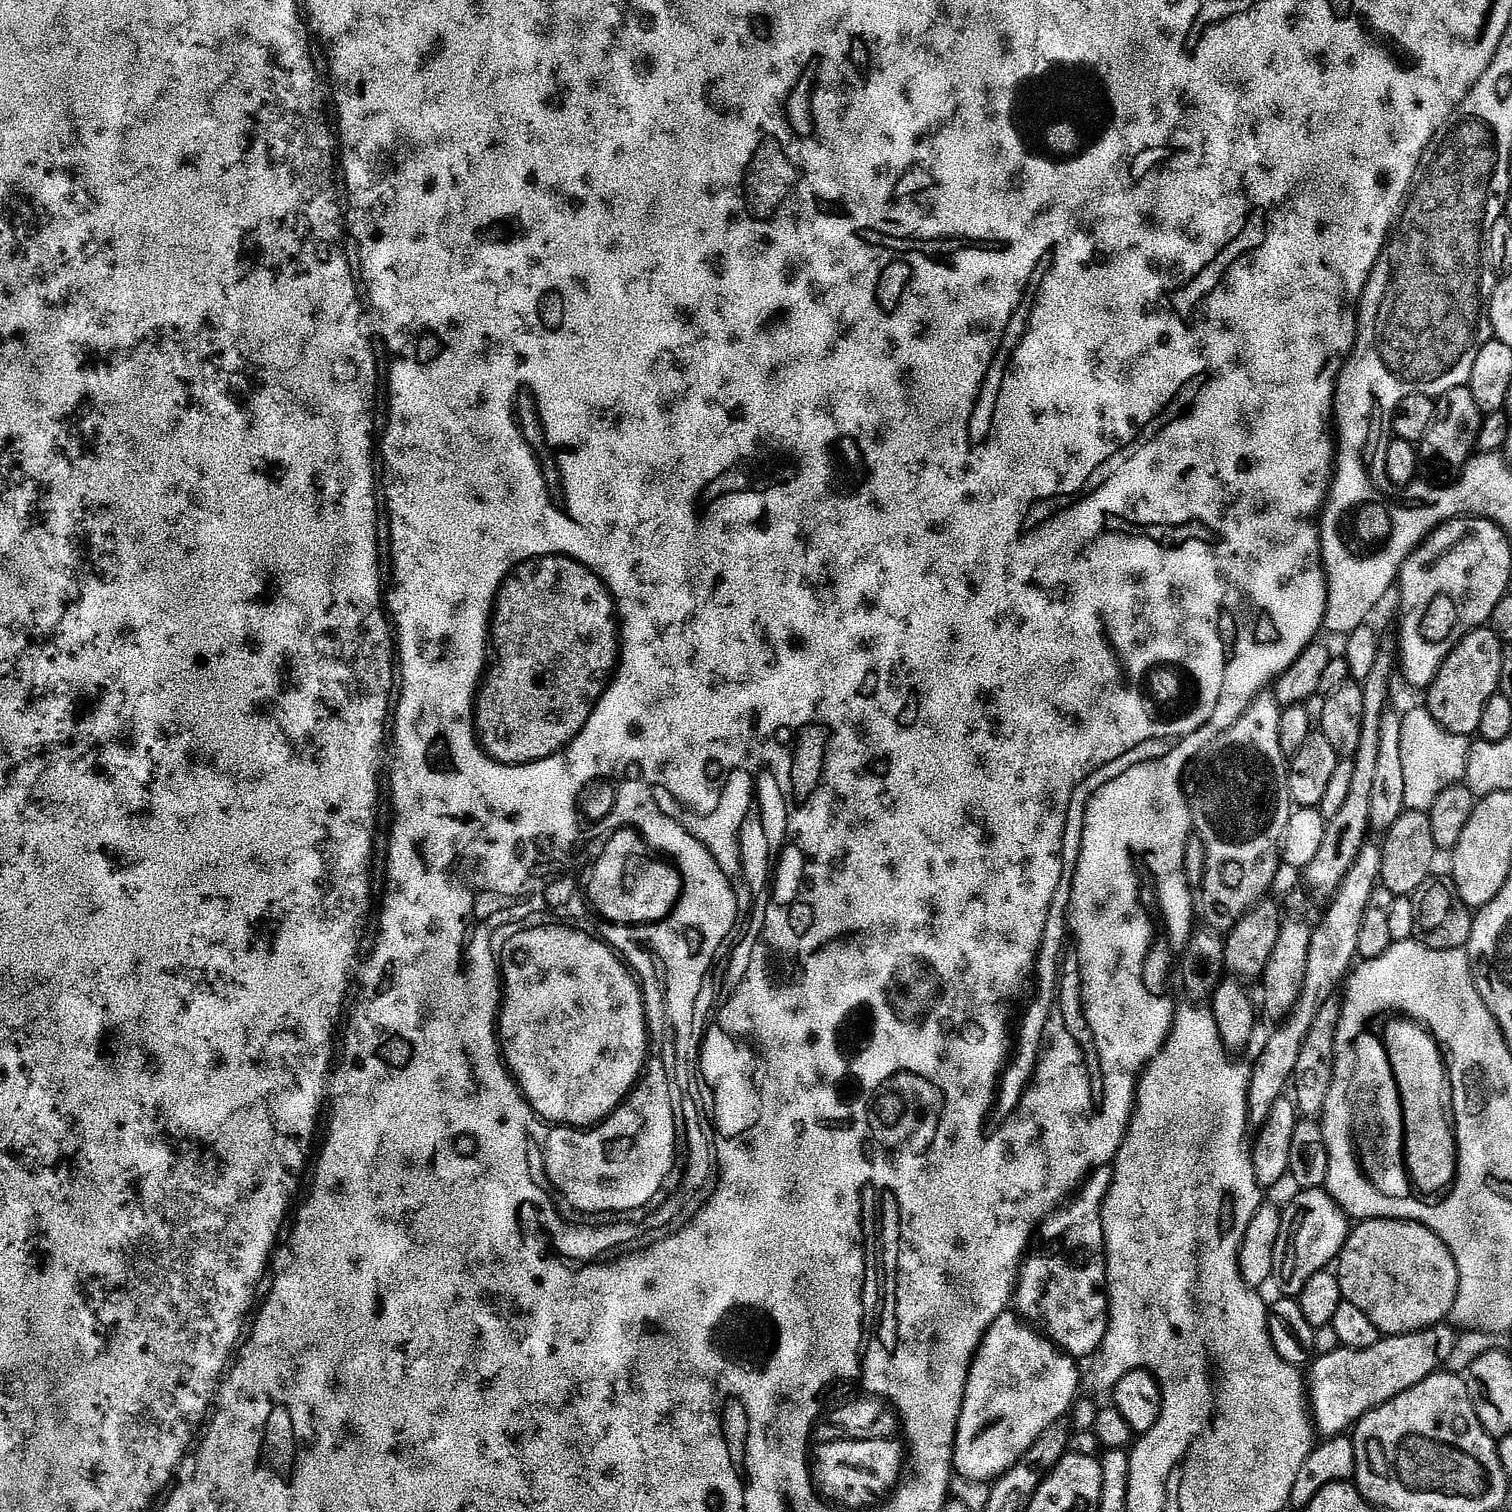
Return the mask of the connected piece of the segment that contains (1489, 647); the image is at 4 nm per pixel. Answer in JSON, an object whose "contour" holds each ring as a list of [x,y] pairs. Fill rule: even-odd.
{"contour":[[[1481,626],[1465,631],[1459,644],[1451,649],[1452,653],[1443,657],[1440,669],[1432,687],[1427,689],[1426,707],[1450,734],[1475,737],[1484,722],[1484,712],[1501,691],[1500,679],[1504,676],[1505,641],[1495,627]]]}

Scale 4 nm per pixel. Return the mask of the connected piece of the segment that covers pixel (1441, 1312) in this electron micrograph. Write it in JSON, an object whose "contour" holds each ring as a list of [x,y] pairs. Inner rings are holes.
{"contour":[[[1365,1220],[1357,1223],[1338,1264],[1341,1264],[1338,1279],[1343,1299],[1358,1306],[1358,1310],[1367,1314],[1388,1338],[1410,1336],[1440,1326],[1436,1324],[1451,1314],[1462,1283],[1455,1251],[1436,1233],[1436,1229],[1417,1224],[1415,1220]]]}

